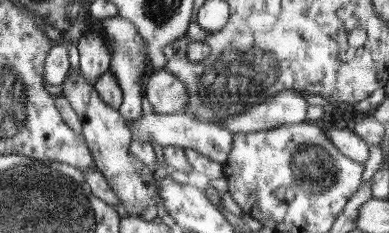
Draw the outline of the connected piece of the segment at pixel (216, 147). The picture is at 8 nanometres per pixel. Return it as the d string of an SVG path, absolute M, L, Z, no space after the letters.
M188 112L174 113L174 114L141 114L140 118L129 126L133 134L132 140L140 140L142 142L155 142L163 147L168 145L181 146L183 149L192 148L208 156L210 160L218 162L221 165L226 162L228 153L232 148L232 132L222 129L217 124L208 124L202 122L198 118L194 118Z

